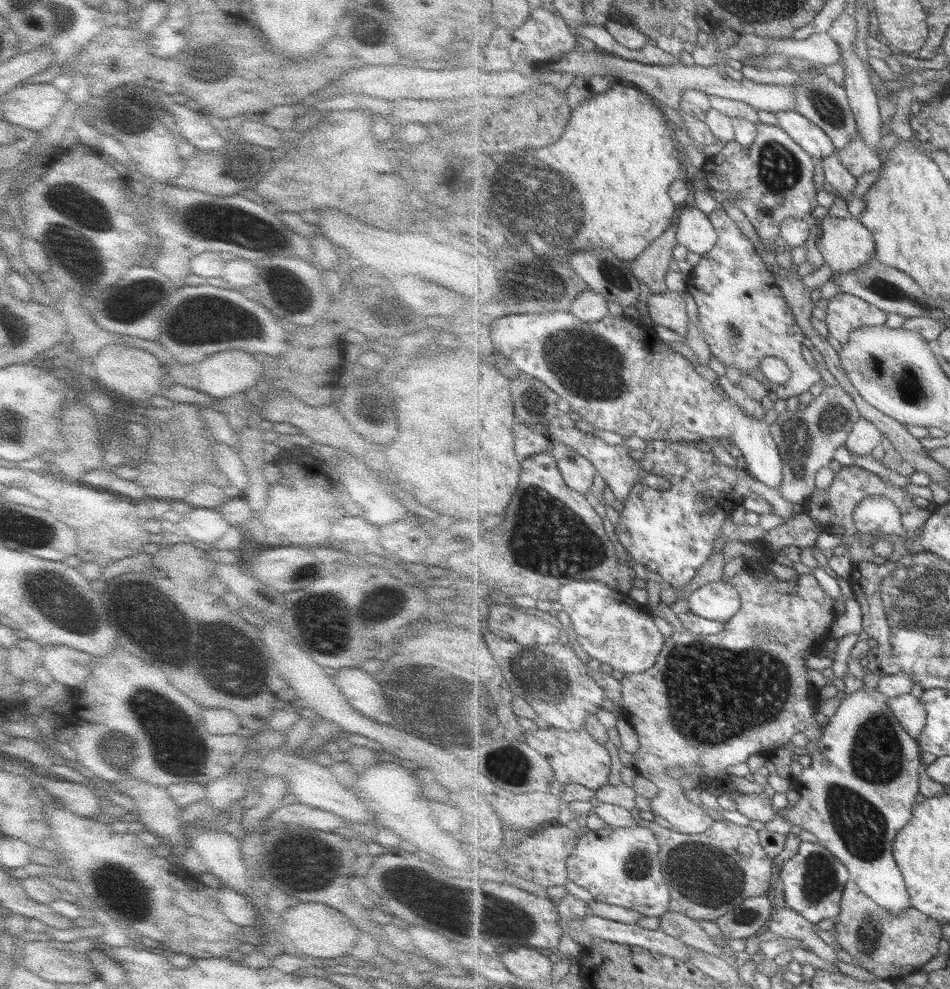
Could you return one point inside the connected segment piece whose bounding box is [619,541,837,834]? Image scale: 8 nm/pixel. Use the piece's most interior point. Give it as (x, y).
(760, 685)

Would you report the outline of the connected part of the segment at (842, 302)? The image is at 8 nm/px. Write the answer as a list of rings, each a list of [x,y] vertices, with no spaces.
[[[839,292],[828,300],[825,322],[830,335],[842,345],[849,342],[854,330],[864,326],[883,326],[887,321],[888,312],[857,296]]]

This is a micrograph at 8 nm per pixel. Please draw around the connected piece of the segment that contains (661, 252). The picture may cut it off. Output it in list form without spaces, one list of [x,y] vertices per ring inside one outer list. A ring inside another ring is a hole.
[[[677,220],[631,265],[632,273],[637,280],[646,284],[651,294],[668,291],[666,283],[669,264],[673,262],[674,248],[677,246]]]

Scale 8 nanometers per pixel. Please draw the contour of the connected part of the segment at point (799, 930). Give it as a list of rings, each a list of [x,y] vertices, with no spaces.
[[[786,904],[783,908],[775,908],[772,919],[765,929],[778,937],[800,940],[802,945],[809,948],[809,952],[813,952],[820,959],[832,965],[839,963],[836,950],[827,944],[823,938],[819,938],[815,928],[817,925],[815,926],[810,920]]]

